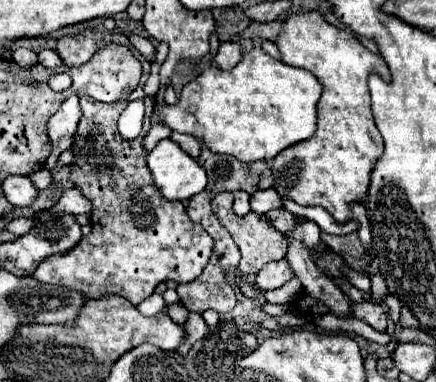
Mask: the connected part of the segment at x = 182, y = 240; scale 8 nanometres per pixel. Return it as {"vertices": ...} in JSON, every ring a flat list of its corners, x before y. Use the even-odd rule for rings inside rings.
{"vertices":[[132,49,132,53,140,59,144,73,138,89,130,93,130,99,102,103,90,97,80,97,82,119,70,147,74,153,70,179,74,187,92,203,92,231,68,253,44,257,32,277,40,283,82,291,90,299,120,295,138,305,154,293,158,283,166,279,176,283,194,281,212,255,214,239,204,231,202,225,190,221,182,201,166,201,150,179,144,149,144,137,150,131,150,115,154,111,154,97,144,93,150,63,144,59,144,55,138,55,136,49],[134,99,142,99,146,103,146,119,142,133,136,139,124,139,118,133,116,123,128,101]]}

